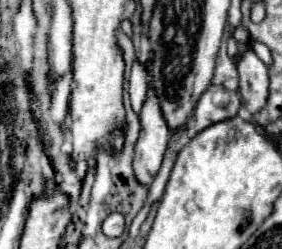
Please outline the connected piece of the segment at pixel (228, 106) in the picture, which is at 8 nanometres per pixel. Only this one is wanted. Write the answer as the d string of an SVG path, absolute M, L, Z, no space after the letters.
M211 84L195 108L195 116L187 130L189 136L195 136L197 132L209 128L215 122L235 118L239 112L239 106L241 106L241 100L237 92Z

